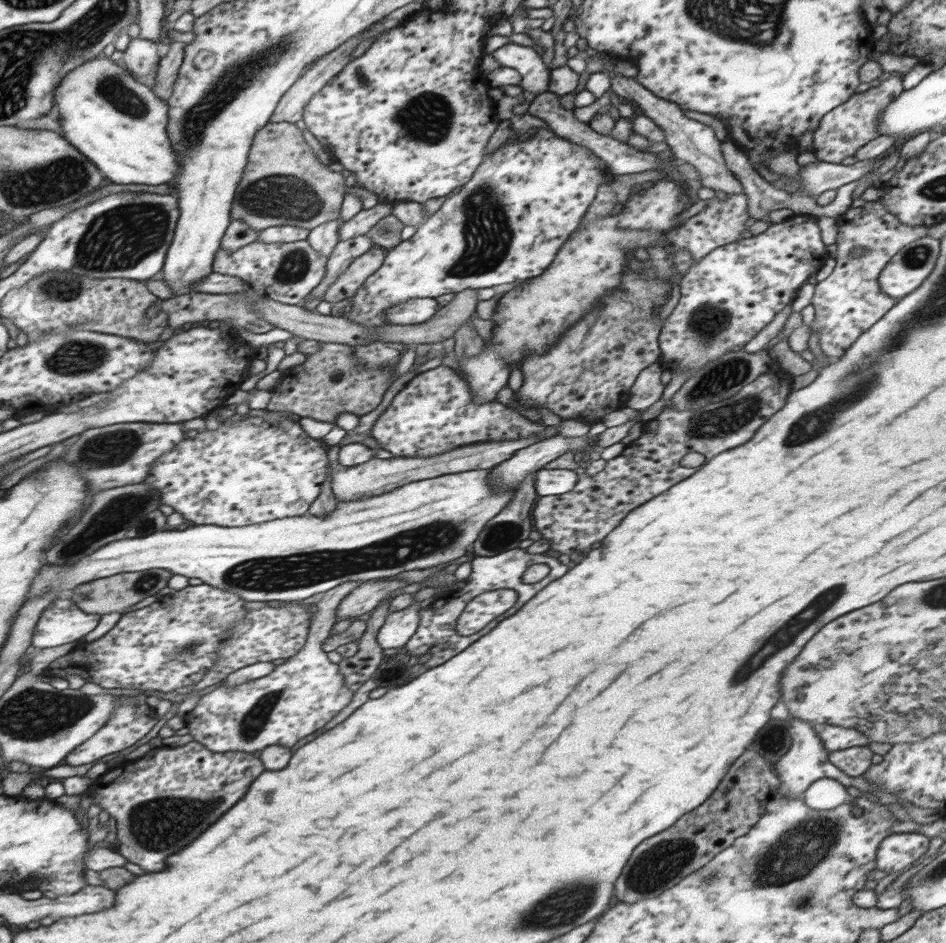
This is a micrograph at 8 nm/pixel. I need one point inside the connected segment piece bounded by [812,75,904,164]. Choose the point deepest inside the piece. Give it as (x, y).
(844, 129)

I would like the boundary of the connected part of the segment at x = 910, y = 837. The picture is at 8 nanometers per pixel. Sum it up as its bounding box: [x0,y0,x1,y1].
[876,833,930,874]

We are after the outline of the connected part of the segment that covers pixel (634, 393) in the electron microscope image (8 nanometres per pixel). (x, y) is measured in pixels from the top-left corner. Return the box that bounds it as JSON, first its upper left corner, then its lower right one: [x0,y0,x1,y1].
[625,362,665,412]

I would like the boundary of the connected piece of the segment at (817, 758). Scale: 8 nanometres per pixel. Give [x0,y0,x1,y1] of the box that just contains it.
[776,717,871,799]

